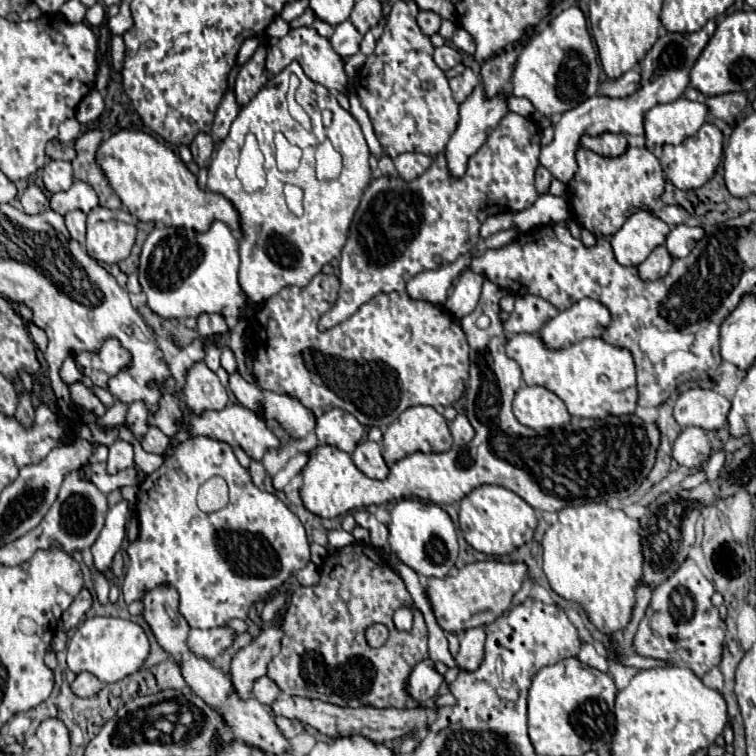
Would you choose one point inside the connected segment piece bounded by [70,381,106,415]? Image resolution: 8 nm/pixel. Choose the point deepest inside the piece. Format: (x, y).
(81, 395)

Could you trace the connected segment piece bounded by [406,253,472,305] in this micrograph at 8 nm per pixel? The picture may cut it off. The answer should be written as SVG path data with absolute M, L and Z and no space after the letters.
M466 253L458 261L446 265L442 269L418 273L408 283L406 291L412 299L422 299L422 301L430 301L434 305L444 305L444 301L448 297L448 289L450 289L454 277L458 277L460 271L466 269L470 263L472 263L472 253Z

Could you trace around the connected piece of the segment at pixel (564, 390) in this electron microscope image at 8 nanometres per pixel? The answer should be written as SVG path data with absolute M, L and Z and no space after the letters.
M512 335L506 353L514 357L528 385L542 385L556 393L570 415L604 419L608 415L634 413L638 405L636 365L632 353L624 347L614 347L602 339L584 339L572 347L552 351L546 349L538 335Z

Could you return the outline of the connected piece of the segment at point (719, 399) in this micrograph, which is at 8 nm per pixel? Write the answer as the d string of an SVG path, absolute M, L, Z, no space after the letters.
M688 389L680 393L674 405L674 419L682 427L702 427L706 431L718 431L726 425L730 401L714 389Z

